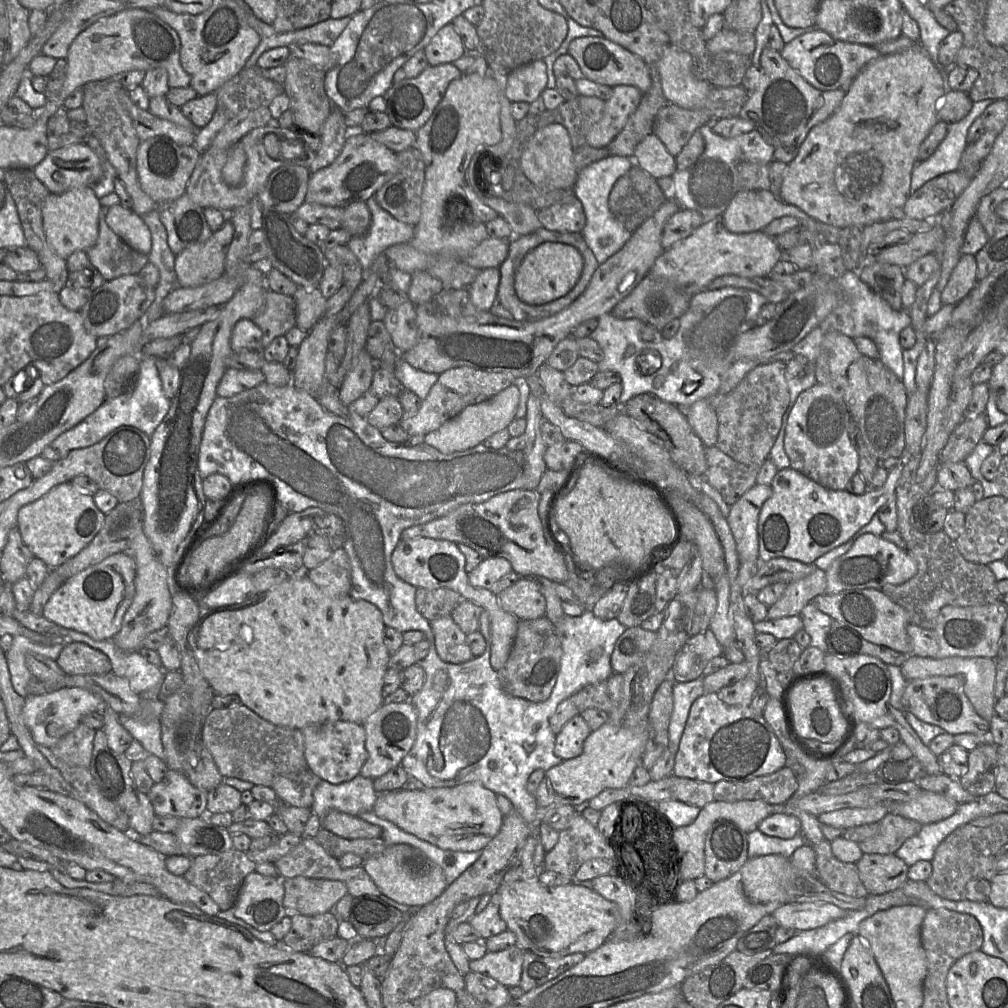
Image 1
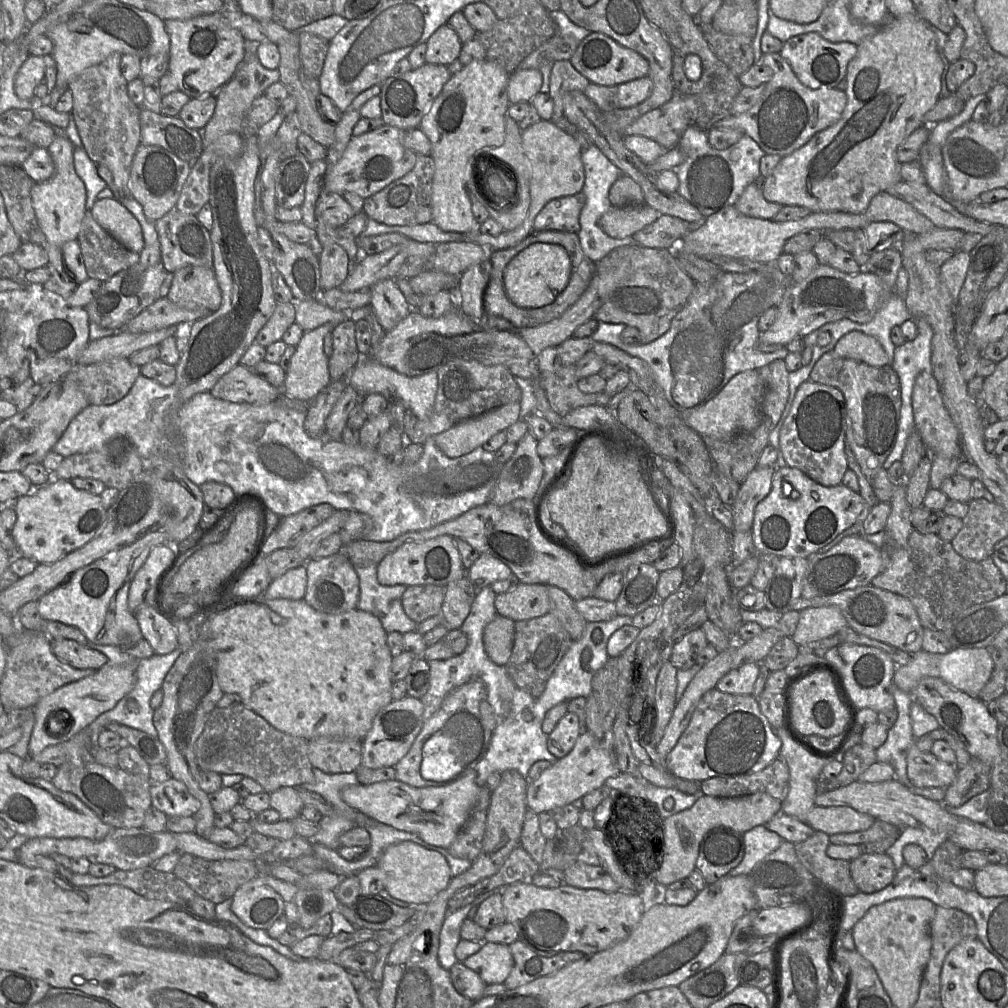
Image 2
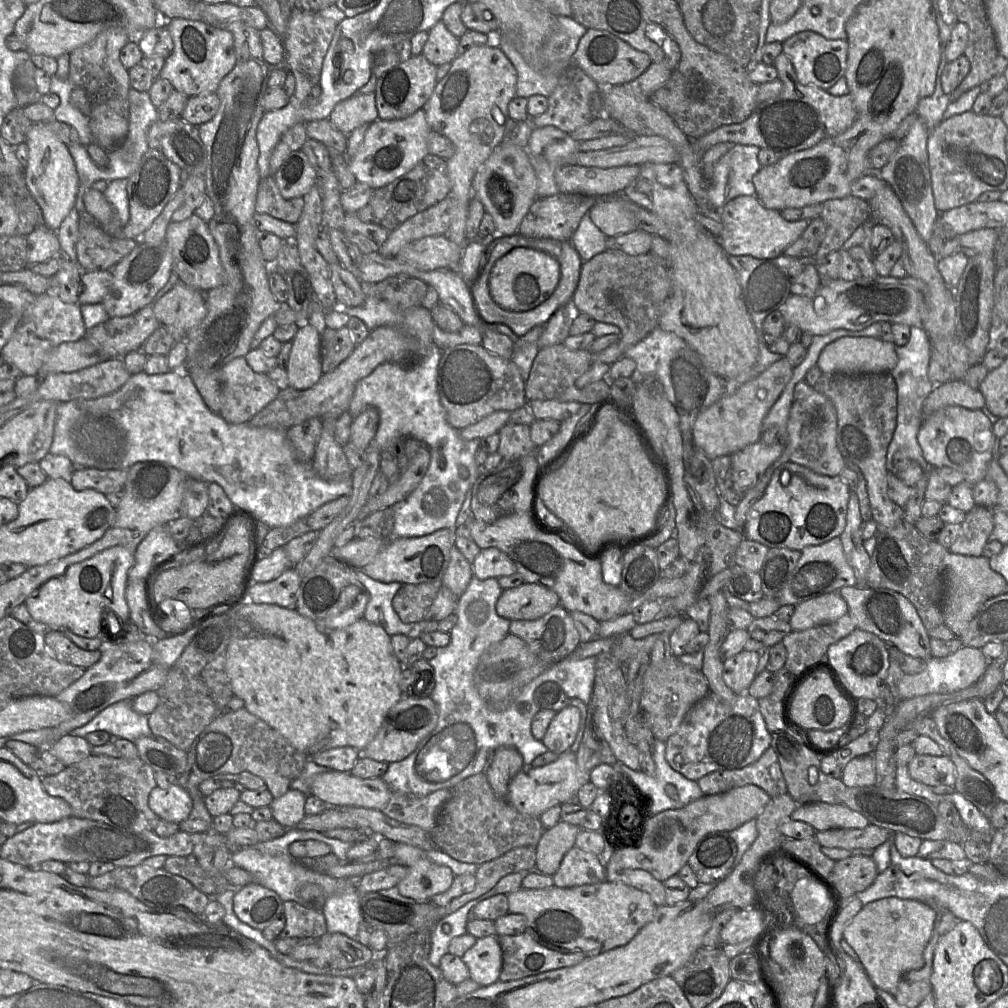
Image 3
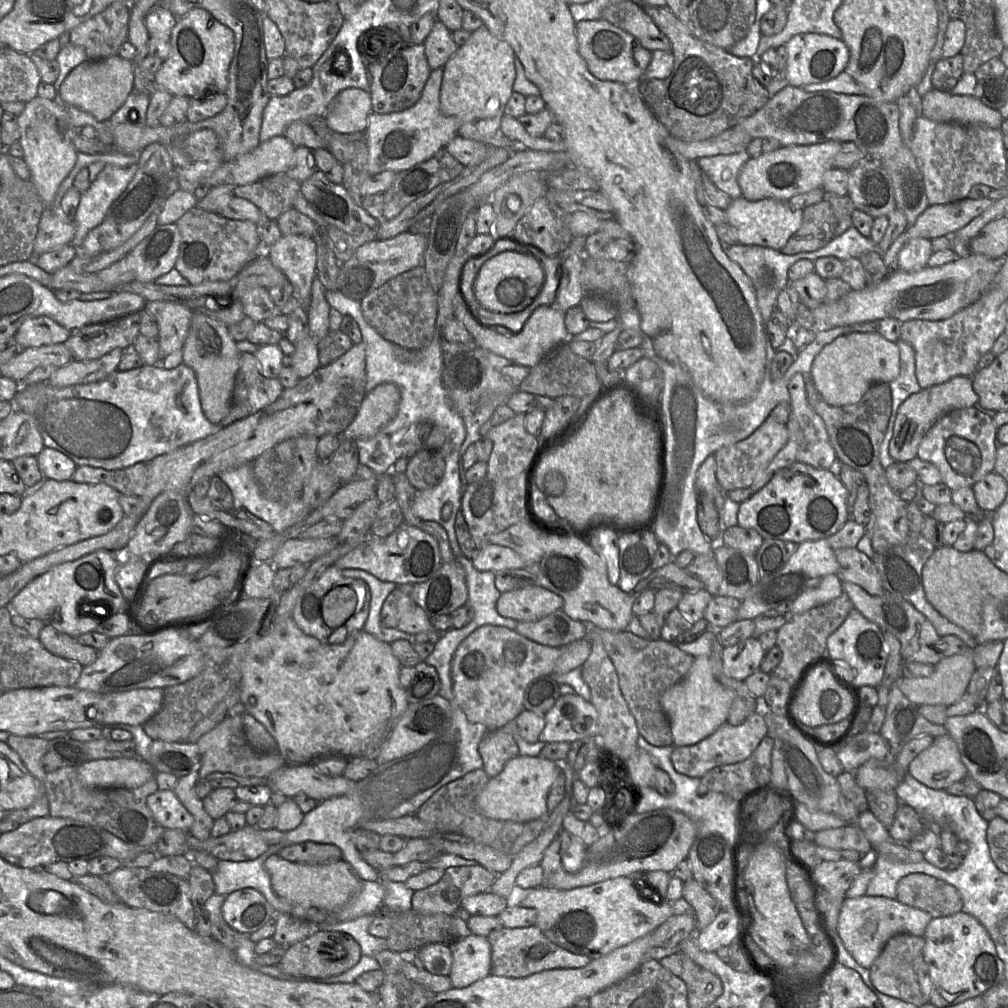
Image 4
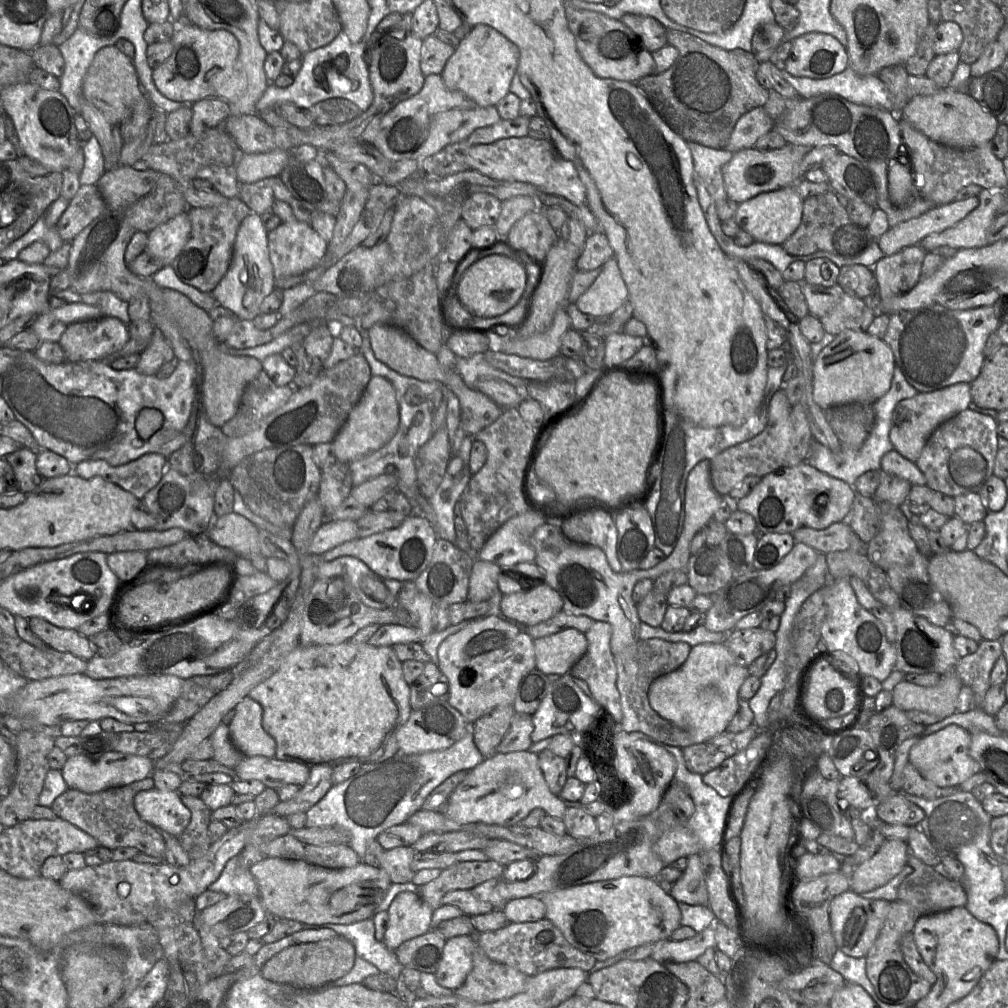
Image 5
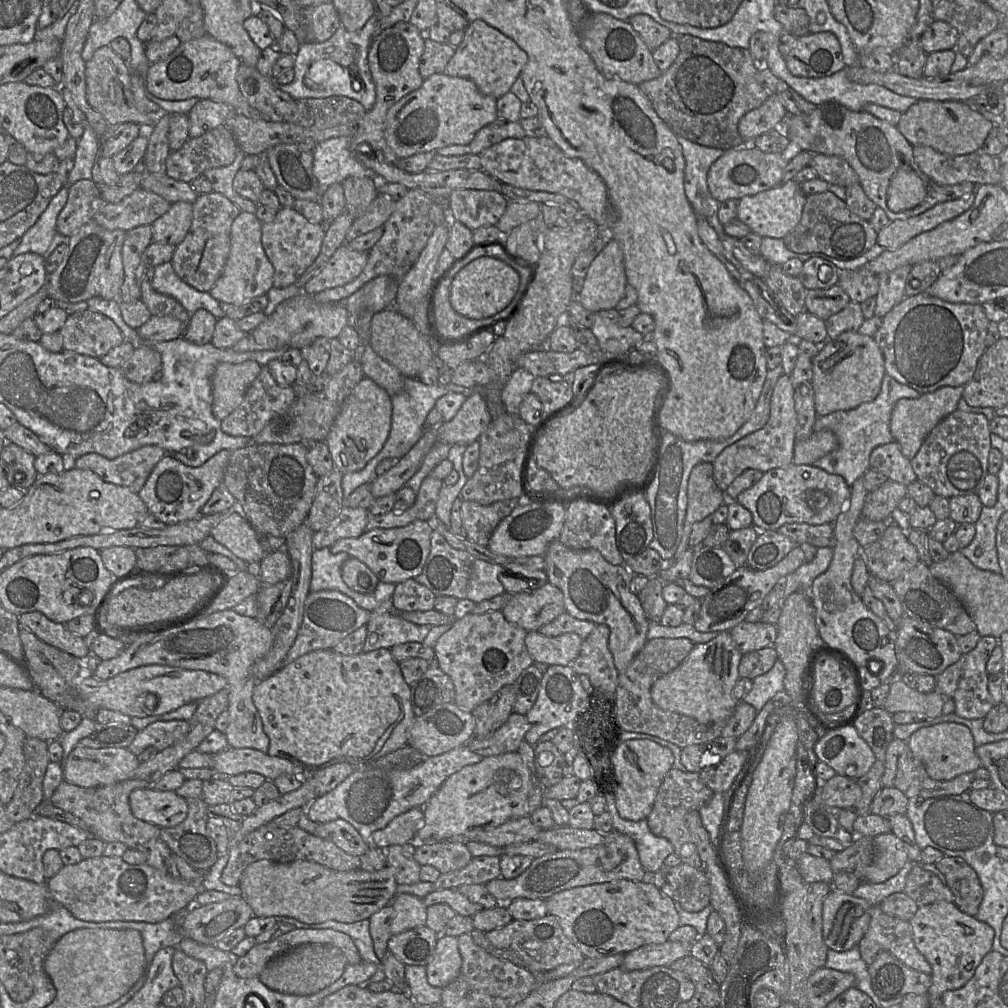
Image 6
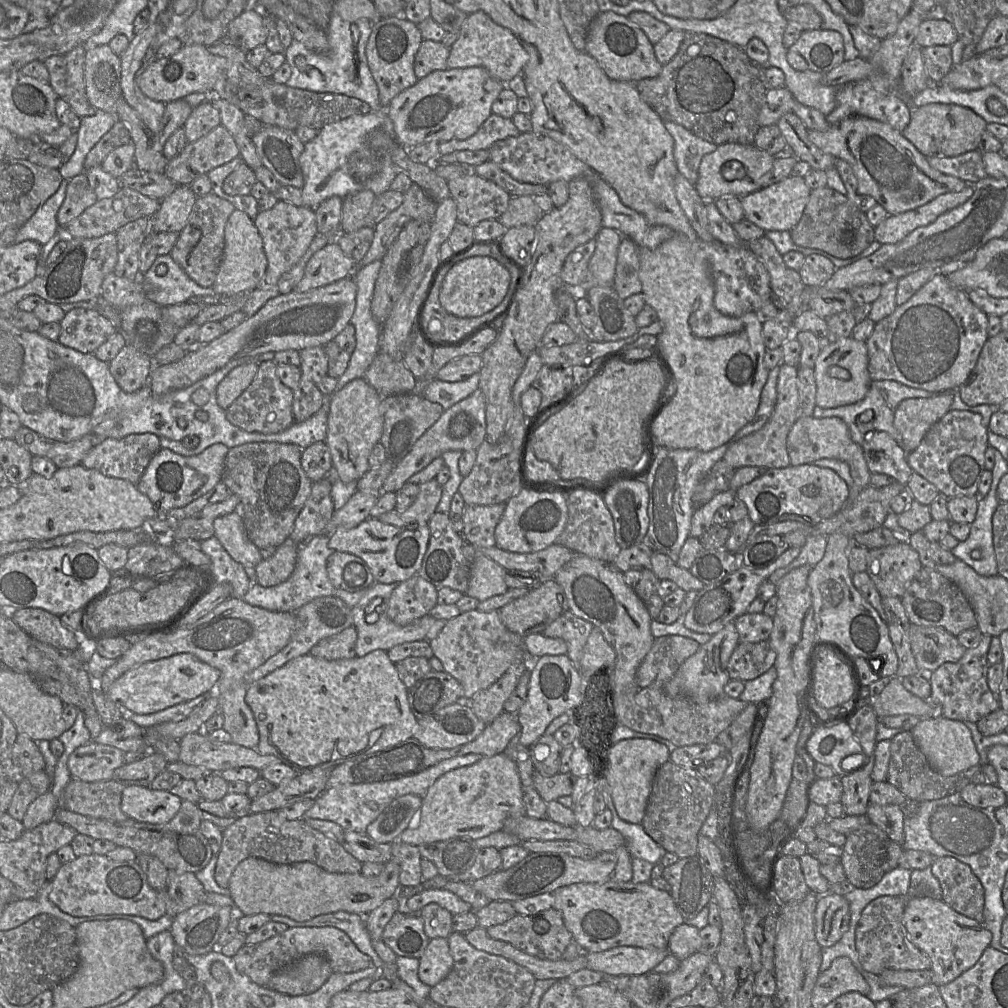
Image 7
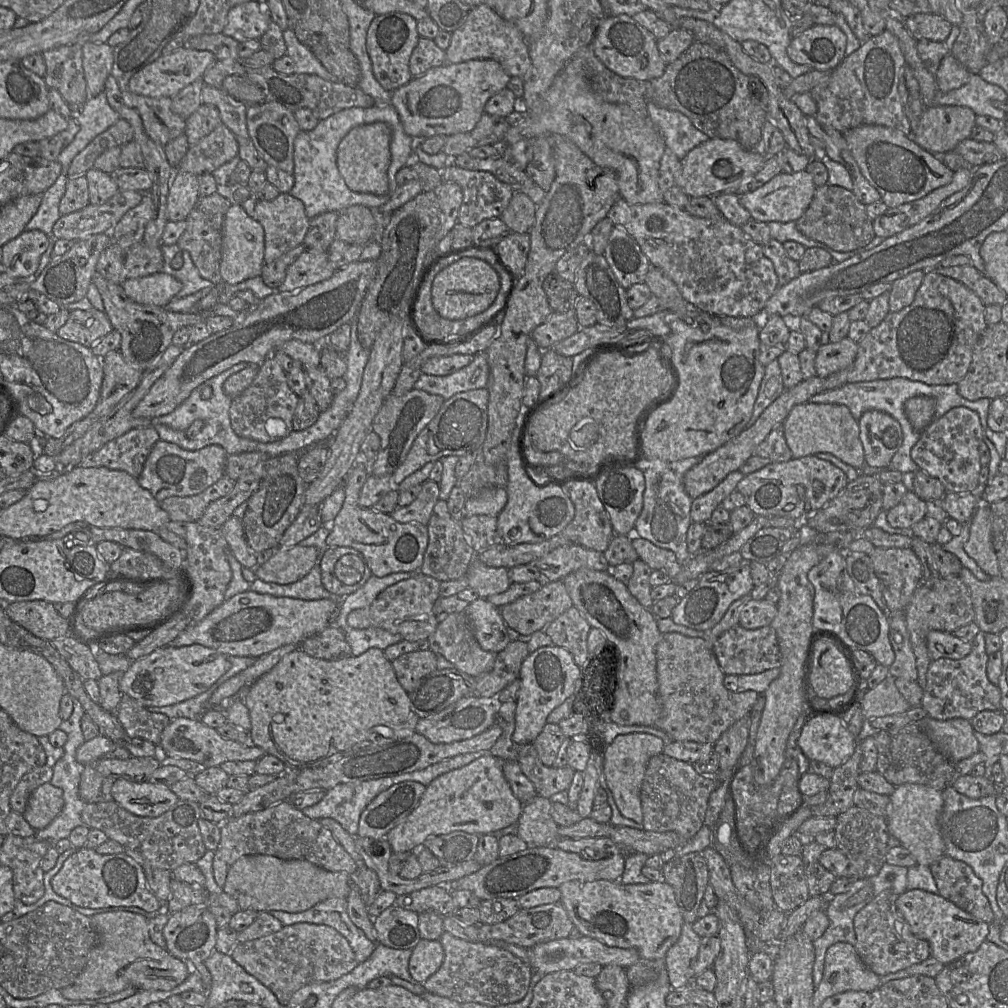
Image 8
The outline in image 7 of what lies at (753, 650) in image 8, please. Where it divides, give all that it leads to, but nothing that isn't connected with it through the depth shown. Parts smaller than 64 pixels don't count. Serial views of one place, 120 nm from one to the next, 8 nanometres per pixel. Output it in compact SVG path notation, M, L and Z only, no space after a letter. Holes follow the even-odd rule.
M769 640L739 642L727 666L730 679L752 680L774 666L776 653Z

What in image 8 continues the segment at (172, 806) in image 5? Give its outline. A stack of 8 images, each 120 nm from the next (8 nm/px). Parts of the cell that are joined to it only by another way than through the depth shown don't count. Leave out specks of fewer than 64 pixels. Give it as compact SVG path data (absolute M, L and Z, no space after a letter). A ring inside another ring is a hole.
M120 778L115 779L111 794L119 806L141 817L158 817L179 800L164 784L131 782Z

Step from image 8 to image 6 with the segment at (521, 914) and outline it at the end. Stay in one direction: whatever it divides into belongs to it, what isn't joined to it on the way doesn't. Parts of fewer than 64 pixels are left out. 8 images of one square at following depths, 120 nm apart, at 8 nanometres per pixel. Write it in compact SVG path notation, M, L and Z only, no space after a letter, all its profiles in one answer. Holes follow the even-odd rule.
M546 914L532 920L512 919L508 924L485 933L490 943L499 949L516 952L525 962L525 968L534 975L545 974L561 964L578 966L585 956L568 938L555 916Z

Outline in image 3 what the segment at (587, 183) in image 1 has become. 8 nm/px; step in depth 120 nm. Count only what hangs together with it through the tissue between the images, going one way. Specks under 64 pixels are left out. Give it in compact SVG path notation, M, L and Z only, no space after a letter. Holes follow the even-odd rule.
M586 212L571 236L570 242L585 262L606 250L606 239L607 236L593 224L589 213Z

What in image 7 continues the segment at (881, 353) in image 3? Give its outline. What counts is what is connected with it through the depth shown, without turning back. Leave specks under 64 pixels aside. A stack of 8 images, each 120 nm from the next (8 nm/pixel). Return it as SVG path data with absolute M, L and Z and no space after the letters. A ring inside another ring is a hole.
M844 337L822 346L814 365L816 382L815 404L820 408L835 408L854 404L868 392L872 379L868 372L868 354L865 341Z

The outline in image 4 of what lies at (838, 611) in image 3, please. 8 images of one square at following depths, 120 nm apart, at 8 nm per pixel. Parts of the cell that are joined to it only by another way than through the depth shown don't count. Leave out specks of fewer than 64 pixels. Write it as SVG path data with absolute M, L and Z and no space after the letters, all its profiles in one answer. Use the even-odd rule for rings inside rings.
M836 574L824 576L819 585L802 593L790 606L792 616L828 603L842 594L842 582Z

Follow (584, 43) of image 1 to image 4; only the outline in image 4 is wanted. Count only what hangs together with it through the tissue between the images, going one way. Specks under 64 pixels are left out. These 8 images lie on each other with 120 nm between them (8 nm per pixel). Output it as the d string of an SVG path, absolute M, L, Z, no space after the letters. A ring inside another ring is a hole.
M603 19L576 23L576 37L578 51L588 70L602 81L634 85L642 78L652 58L652 52L642 47L634 36Z

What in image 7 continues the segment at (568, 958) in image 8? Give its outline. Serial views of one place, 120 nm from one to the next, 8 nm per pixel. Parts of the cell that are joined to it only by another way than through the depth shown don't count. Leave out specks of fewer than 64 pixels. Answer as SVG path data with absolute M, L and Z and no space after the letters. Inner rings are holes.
M620 946L602 952L583 953L587 968L604 976L642 975L660 964L670 954L668 948Z

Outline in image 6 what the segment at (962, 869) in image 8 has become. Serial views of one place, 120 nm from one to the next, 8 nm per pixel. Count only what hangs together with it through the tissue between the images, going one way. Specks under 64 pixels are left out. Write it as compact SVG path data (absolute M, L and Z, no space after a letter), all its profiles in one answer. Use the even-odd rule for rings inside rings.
M943 856L935 862L951 890L953 903L964 913L976 916L983 899L983 889L975 870L961 857Z

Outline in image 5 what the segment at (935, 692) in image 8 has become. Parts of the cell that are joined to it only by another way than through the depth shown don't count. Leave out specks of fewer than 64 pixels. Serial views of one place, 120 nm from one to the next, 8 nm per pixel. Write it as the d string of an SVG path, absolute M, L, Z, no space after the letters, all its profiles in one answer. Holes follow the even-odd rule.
M983 639L975 652L960 658L954 666L963 686L968 686L973 691L977 708L982 707L991 686L991 671L1002 653L1001 640Z

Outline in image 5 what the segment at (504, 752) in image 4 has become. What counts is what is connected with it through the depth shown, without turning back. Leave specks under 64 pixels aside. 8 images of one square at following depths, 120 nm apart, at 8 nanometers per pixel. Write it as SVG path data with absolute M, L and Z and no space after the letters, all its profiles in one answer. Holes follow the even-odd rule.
M513 705L499 706L472 724L473 739L480 753L491 757L507 733L515 711Z

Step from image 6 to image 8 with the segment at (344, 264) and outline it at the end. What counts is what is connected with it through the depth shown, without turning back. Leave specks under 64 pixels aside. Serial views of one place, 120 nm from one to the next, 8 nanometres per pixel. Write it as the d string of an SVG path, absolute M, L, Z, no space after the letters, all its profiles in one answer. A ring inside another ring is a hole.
M306 250L289 266L278 291L298 291L330 278L336 270L327 251Z

